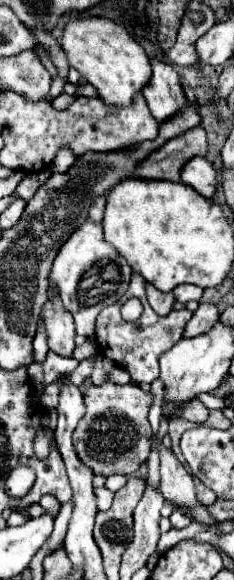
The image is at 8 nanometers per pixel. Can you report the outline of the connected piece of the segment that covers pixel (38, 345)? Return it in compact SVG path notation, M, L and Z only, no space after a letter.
M39 322L39 330L37 330L37 336L33 340L33 360L35 360L35 364L43 364L47 352L49 352L49 348L47 348L45 332L43 332L43 322Z

